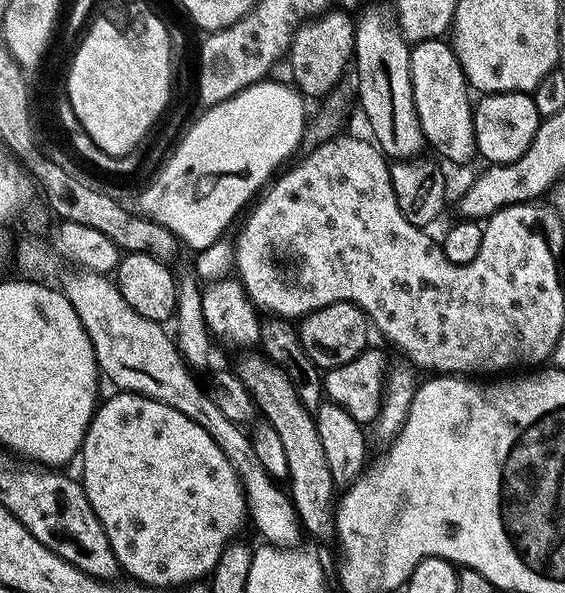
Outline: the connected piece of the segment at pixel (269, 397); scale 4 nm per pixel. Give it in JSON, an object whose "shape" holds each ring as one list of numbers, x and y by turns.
{"shape":[[248,351,240,361,240,366,235,366,234,372,240,378,241,383,250,391,253,404,264,415,263,420,270,427,274,427,278,439,282,442,282,448,286,450,286,467,288,468,287,484,292,485,290,496,292,505,296,509,296,515,305,534,312,537,329,537,331,538,336,531,336,514,334,512,334,502,338,497,338,486,332,480,330,475,330,463,326,463,326,451,322,448,322,438,318,436,318,427,313,410,307,409,303,405,294,384,291,383,287,375,260,351]]}

